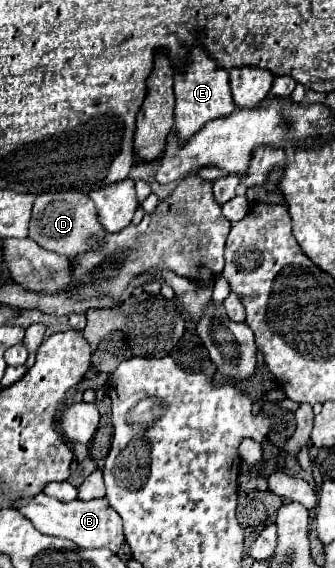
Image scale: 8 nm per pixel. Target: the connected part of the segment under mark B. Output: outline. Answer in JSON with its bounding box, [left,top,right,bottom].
[16,493,124,551]

